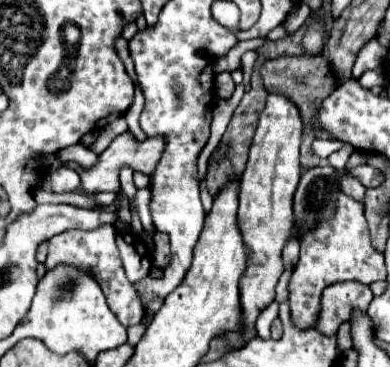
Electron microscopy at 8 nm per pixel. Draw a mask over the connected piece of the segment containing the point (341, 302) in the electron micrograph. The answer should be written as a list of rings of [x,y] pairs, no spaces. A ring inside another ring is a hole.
[[[356,281],[335,283],[326,287],[321,295],[321,311],[315,329],[323,335],[335,337],[339,325],[349,321],[351,309],[359,307],[361,311],[365,311],[371,299],[371,289]]]

